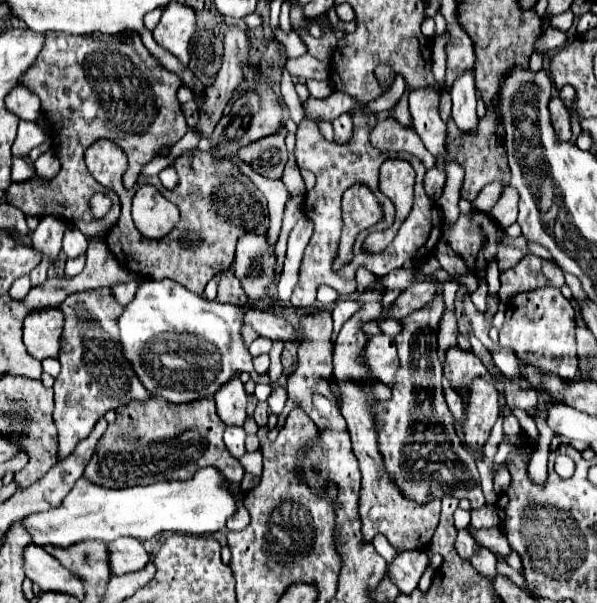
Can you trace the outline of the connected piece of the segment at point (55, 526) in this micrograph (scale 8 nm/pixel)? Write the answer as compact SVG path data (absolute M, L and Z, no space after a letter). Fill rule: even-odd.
M215 467L199 469L187 481L157 481L145 487L105 489L81 477L63 503L55 509L33 513L23 519L23 527L31 535L31 543L43 547L47 543L69 547L73 543L95 539L109 543L117 537L151 539L159 533L205 535L225 529L225 521L235 513L235 497L223 487L227 483Z

